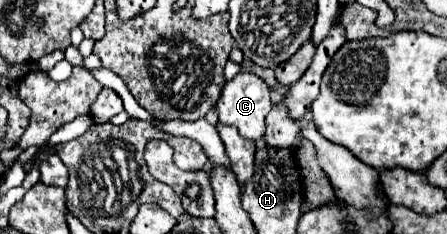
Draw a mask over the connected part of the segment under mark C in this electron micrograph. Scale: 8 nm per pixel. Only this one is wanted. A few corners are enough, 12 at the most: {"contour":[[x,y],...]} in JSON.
{"contour":[[250,72],[226,82],[218,122],[260,140],[270,88]]}

